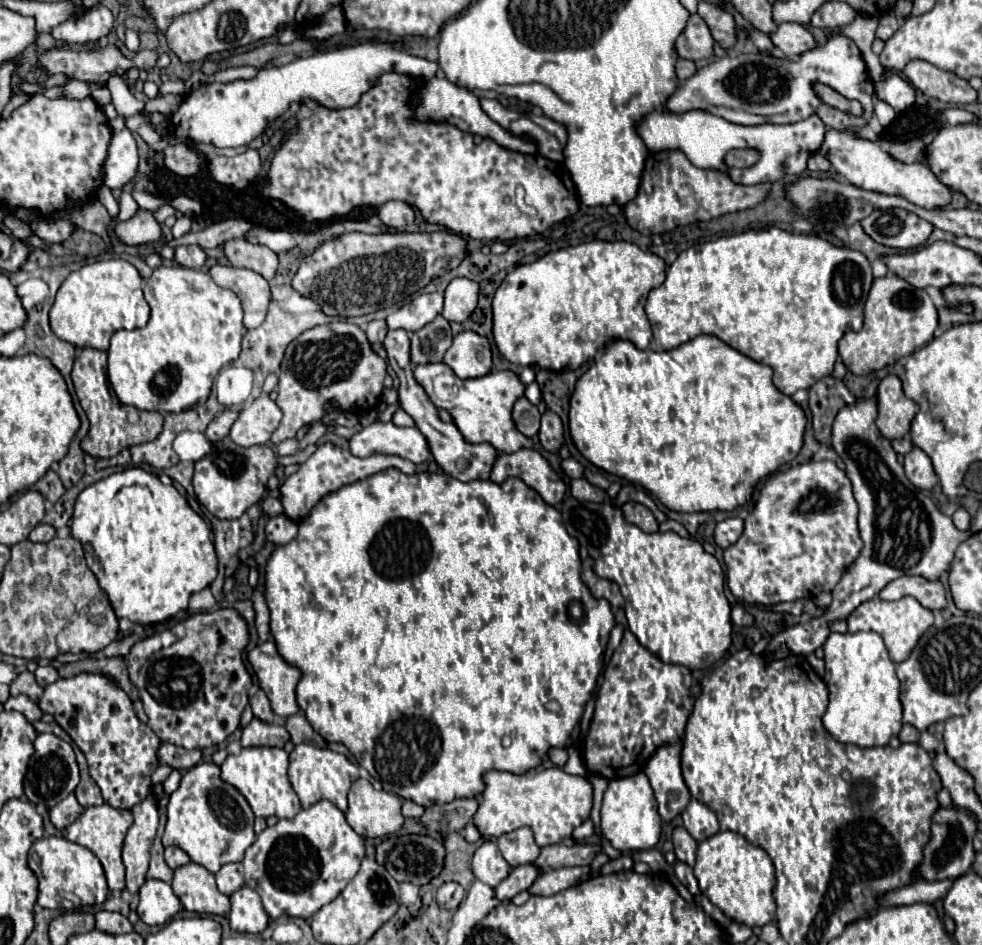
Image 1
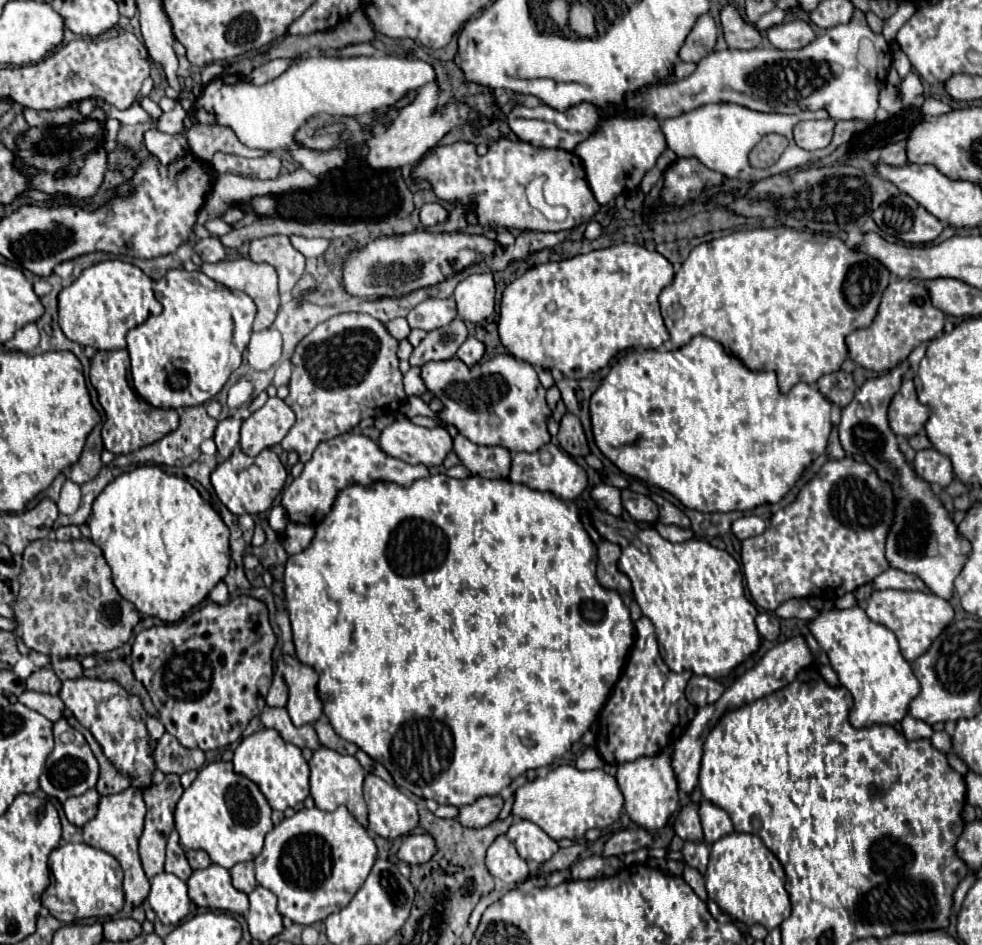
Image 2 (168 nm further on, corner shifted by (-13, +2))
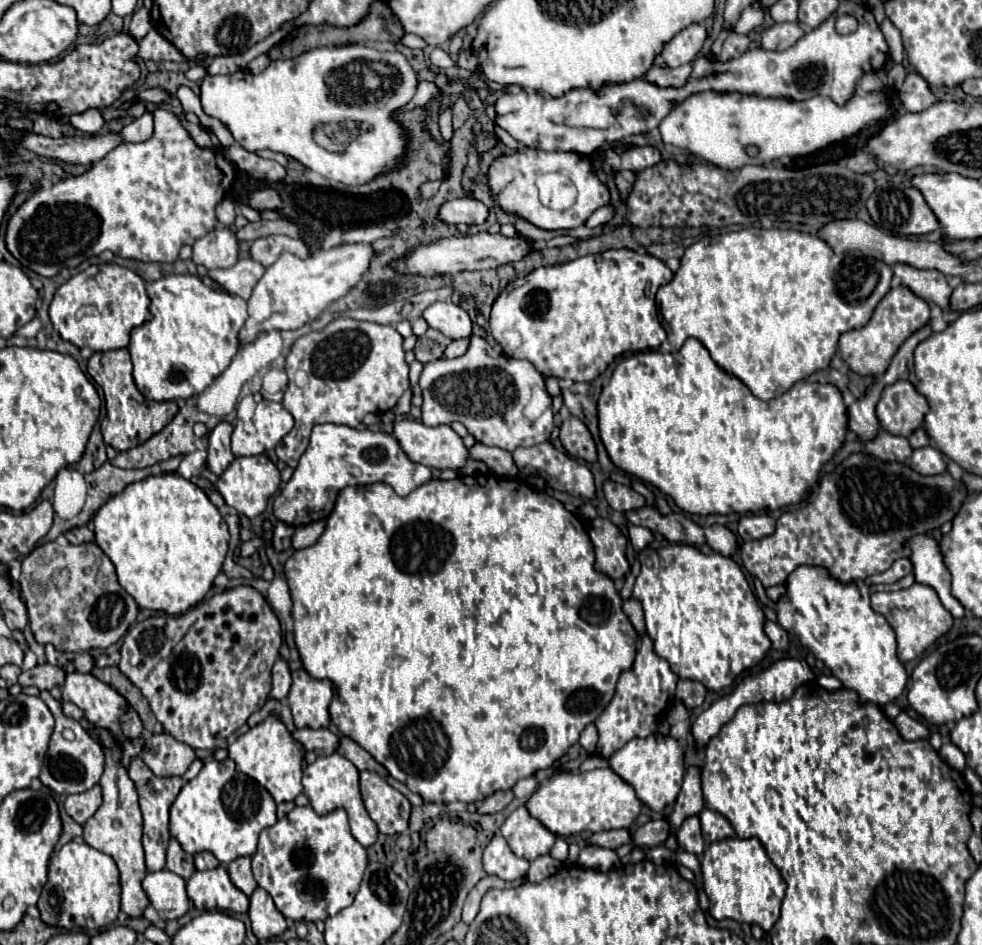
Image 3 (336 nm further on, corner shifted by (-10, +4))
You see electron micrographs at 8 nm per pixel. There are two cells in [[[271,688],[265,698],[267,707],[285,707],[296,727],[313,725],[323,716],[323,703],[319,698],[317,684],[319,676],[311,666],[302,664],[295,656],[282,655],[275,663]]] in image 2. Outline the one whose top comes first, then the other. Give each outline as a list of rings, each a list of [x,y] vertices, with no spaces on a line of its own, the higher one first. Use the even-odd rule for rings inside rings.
[[[282,655],[275,663],[286,685],[289,698],[286,710],[296,727],[313,725],[323,716],[323,703],[319,698],[319,676],[311,666],[302,664],[295,656]]]
[[[275,671],[271,688],[265,698],[267,707],[286,707],[289,698],[289,688],[280,671]]]

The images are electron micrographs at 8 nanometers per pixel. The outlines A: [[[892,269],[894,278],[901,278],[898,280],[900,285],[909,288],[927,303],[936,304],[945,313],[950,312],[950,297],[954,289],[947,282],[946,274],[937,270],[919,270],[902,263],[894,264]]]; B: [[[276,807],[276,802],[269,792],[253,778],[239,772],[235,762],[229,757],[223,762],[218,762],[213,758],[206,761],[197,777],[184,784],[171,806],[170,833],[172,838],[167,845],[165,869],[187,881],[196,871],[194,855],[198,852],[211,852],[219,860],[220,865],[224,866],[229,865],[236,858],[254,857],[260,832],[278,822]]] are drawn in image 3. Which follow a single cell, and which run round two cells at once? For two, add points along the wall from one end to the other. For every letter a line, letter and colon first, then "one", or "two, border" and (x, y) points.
A: one
B: two, border (172, 837), (187, 852), (193, 855)

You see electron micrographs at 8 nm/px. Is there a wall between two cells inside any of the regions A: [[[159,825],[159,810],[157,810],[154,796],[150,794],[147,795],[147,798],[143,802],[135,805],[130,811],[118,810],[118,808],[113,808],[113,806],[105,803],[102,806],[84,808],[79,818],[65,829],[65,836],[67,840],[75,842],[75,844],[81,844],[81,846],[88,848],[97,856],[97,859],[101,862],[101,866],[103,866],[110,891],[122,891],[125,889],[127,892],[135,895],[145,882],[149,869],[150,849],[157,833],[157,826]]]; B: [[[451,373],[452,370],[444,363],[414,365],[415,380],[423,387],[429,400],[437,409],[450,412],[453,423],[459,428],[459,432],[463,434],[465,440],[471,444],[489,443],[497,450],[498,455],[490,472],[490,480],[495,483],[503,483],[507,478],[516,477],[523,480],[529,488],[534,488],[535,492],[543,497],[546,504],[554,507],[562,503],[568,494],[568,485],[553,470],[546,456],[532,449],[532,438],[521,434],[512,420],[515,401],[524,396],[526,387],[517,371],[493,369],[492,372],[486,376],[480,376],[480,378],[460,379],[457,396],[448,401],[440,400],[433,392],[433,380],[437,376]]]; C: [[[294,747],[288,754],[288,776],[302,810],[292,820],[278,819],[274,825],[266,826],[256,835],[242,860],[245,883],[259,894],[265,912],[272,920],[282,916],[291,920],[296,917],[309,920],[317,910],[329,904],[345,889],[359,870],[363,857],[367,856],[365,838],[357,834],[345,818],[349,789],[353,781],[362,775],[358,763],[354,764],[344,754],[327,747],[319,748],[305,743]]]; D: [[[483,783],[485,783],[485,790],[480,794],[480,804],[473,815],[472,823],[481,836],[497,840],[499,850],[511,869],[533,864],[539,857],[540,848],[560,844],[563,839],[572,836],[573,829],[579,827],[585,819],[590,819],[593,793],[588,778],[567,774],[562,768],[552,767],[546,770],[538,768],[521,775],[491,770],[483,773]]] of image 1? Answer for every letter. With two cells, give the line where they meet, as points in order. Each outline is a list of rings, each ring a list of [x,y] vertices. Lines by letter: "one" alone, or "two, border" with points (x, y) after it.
A: two, border (131, 811), (133, 821), (124, 835), (121, 847), (121, 861), (125, 871), (124, 888)
B: two, border (531, 447), (525, 446), (509, 453), (498, 453)
C: two, border (302, 809), (323, 798), (334, 803), (344, 813)
D: two, border (496, 839), (503, 833), (527, 826), (533, 834), (534, 841), (540, 847)

